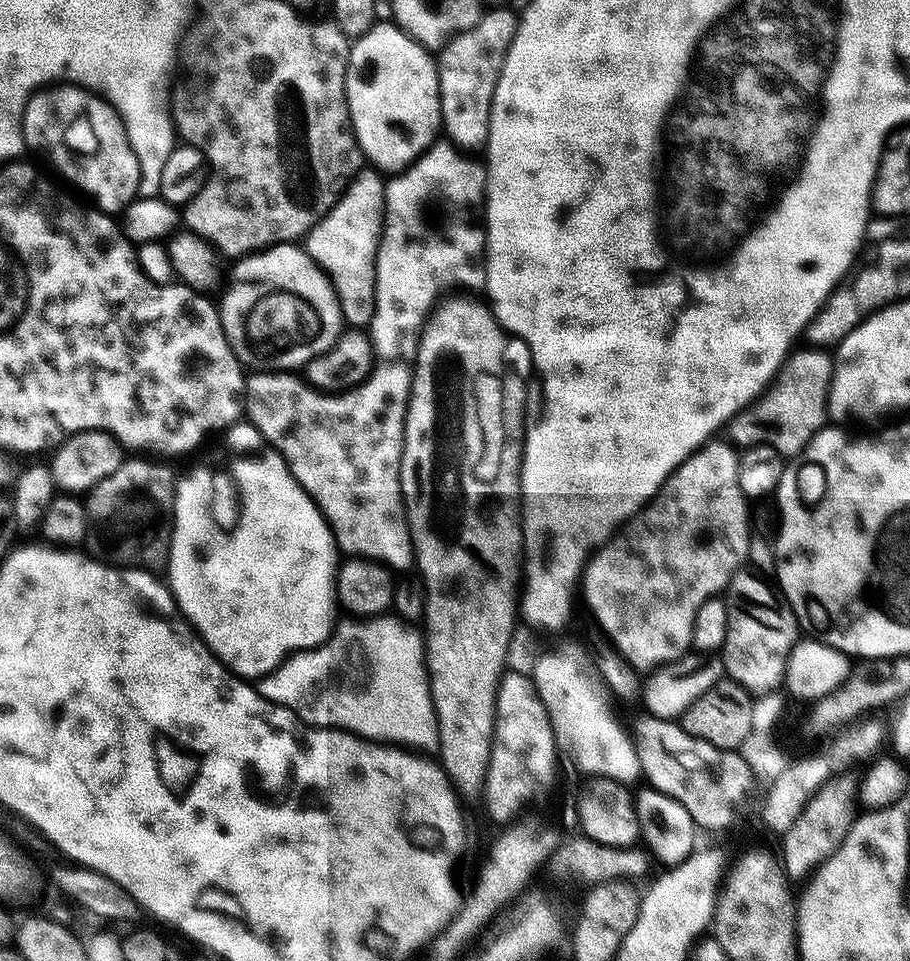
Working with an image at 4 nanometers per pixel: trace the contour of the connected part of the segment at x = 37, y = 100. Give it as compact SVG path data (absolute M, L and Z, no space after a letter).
M49 86L28 99L22 122L24 143L29 149L48 156L48 160L69 180L77 184L86 195L92 196L91 203L105 214L120 214L135 199L140 190L138 158L126 138L122 118L107 100L79 86Z

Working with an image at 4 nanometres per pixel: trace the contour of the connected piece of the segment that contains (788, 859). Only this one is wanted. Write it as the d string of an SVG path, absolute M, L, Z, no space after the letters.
M852 774L831 775L809 798L808 804L798 814L788 832L783 833L782 863L785 873L793 881L803 881L809 873L823 864L852 828L853 819L858 812L858 780L850 775Z

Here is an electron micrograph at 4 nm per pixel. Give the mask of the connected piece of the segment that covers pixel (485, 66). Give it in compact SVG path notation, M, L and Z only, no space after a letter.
M497 6L487 12L470 30L459 32L438 52L440 74L440 119L442 132L461 150L483 149L488 143L490 110L494 90L506 54L516 37L518 16L511 7Z

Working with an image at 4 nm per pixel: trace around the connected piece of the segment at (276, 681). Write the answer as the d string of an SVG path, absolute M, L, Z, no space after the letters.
M395 614L346 619L341 619L333 627L331 636L317 648L294 652L273 672L259 677L259 692L271 704L289 708L299 720L313 728L338 728L342 732L353 732L363 740L407 746L424 754L436 754L439 750L438 722L428 683L423 635L417 629L415 632L411 623Z

